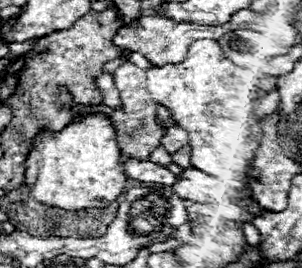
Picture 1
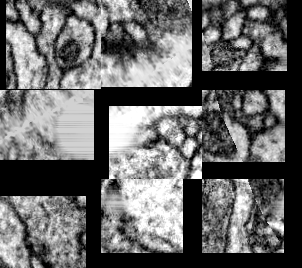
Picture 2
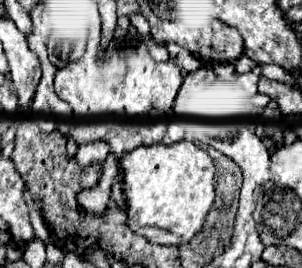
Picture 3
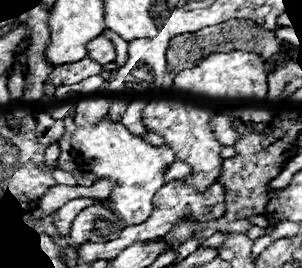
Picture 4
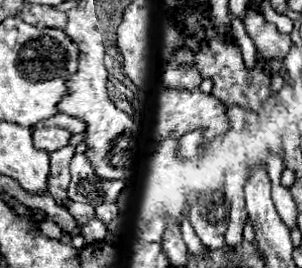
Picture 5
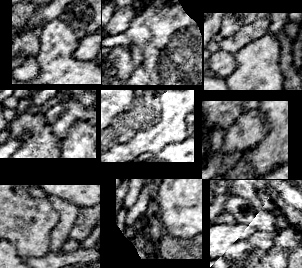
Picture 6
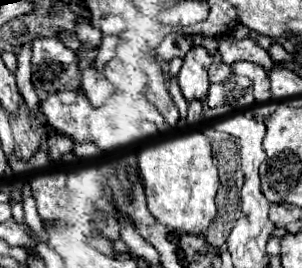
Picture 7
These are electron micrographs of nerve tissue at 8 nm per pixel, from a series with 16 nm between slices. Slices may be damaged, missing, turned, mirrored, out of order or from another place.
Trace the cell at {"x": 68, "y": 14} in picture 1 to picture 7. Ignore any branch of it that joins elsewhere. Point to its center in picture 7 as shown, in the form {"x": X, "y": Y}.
{"x": 14, "y": 234}

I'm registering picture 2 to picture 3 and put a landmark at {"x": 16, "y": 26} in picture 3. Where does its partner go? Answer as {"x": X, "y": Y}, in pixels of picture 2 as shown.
{"x": 27, "y": 27}

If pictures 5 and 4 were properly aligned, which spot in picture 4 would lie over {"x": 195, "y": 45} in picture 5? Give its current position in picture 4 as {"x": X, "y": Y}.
{"x": 265, "y": 133}

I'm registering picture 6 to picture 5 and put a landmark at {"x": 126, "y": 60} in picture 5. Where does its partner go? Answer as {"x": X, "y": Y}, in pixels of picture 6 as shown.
{"x": 117, "y": 110}

